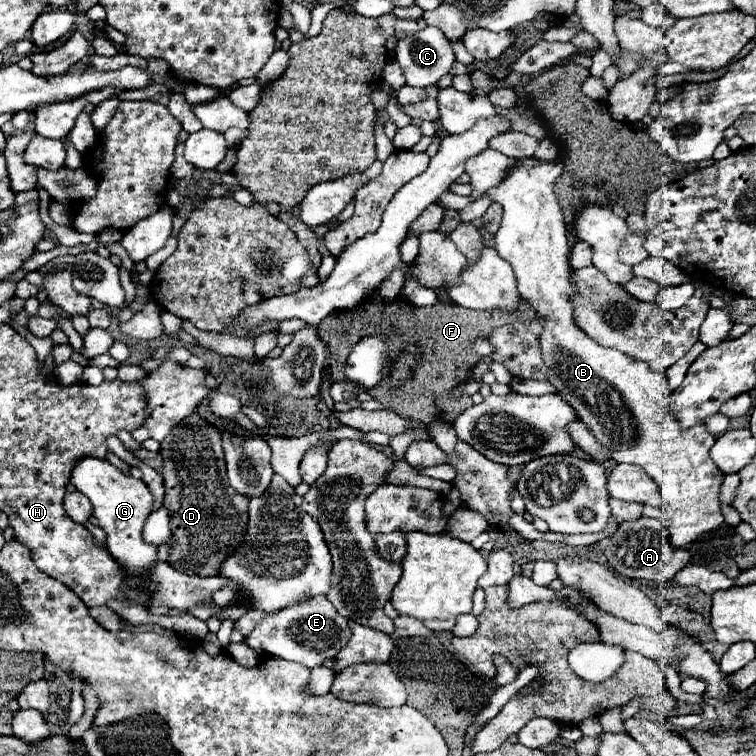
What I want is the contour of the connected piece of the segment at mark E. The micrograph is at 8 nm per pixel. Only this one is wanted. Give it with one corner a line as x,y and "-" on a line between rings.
317,596
301,600
297,606
289,606
285,610
265,616
263,620
257,622
257,626
245,638
245,642
261,656
263,654
279,656
285,660
299,662
307,668
315,668
325,664
325,660
335,658
337,652
349,642
349,638
351,638
349,620
345,620
337,612
337,608
327,600
327,596

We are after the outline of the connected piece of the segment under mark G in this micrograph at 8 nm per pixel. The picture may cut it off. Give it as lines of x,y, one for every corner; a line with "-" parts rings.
83,456
75,462
71,470
71,484
91,500
93,514
97,516
101,528
107,532
107,550
113,554
113,558
119,560
119,564
127,572
123,594
127,598
145,600
143,576
157,560
155,556
157,548
145,544
141,538
141,530
143,530
145,518
149,516
149,508
153,502
149,488
143,484
142,479
136,479
125,472
117,472
115,476
115,466
109,460
103,460
97,456

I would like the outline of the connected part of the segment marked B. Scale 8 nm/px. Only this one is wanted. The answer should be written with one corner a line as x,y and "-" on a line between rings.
517,162
515,166
511,166
511,170
507,170
499,186
493,186
483,194
503,206
503,220
495,234
495,242
497,242
495,248
501,254
501,258
505,258
511,264
517,278
519,294
537,308
541,318
547,318
539,344
545,364
549,366
549,382
577,410
577,416
583,422
587,422
593,434
597,434
597,440
613,448
611,458
615,462
639,464
659,484
661,498
667,504
665,518
667,518
671,542
673,546
687,548
693,540
697,540
697,536
723,524
721,500
719,500
721,480
715,480
715,476
719,476
721,472
709,456
709,450
715,444
715,436
709,434
703,424
697,424
689,430
681,430
677,426
675,418
669,414
671,390
667,386
665,374
657,374
655,370
649,370
649,364
635,360
623,352
603,348
585,332
581,332
581,328
575,326
571,300
569,300
573,296
573,286
569,282
571,266
567,260
569,254
567,236
565,236
567,230
565,230
563,210
555,194
555,182
561,176
561,172
563,172
563,162
537,162
531,166

